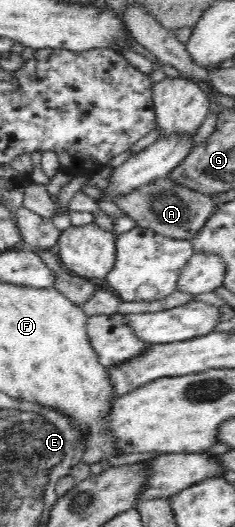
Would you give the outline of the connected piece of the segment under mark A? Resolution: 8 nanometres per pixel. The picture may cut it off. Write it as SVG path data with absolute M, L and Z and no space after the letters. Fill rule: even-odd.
M168 177L137 187L125 196L117 196L117 198L104 196L102 200L113 201L124 211L125 215L130 216L136 222L137 227L155 231L164 237L183 240L191 240L204 227L214 207L210 195L175 184Z

